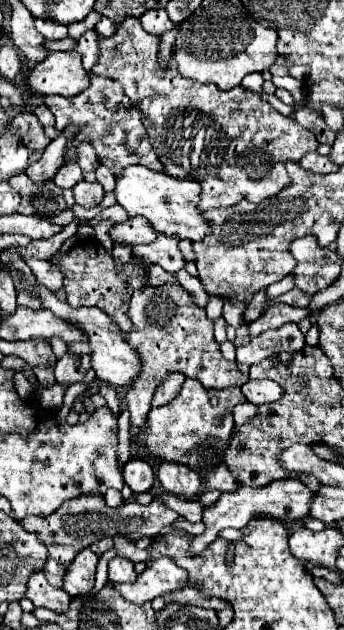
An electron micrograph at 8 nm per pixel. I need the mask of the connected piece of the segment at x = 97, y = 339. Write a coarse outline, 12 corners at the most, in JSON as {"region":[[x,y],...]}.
{"region":[[40,284],[34,298],[88,336],[92,370],[114,388],[138,374],[126,334],[98,308]]}

